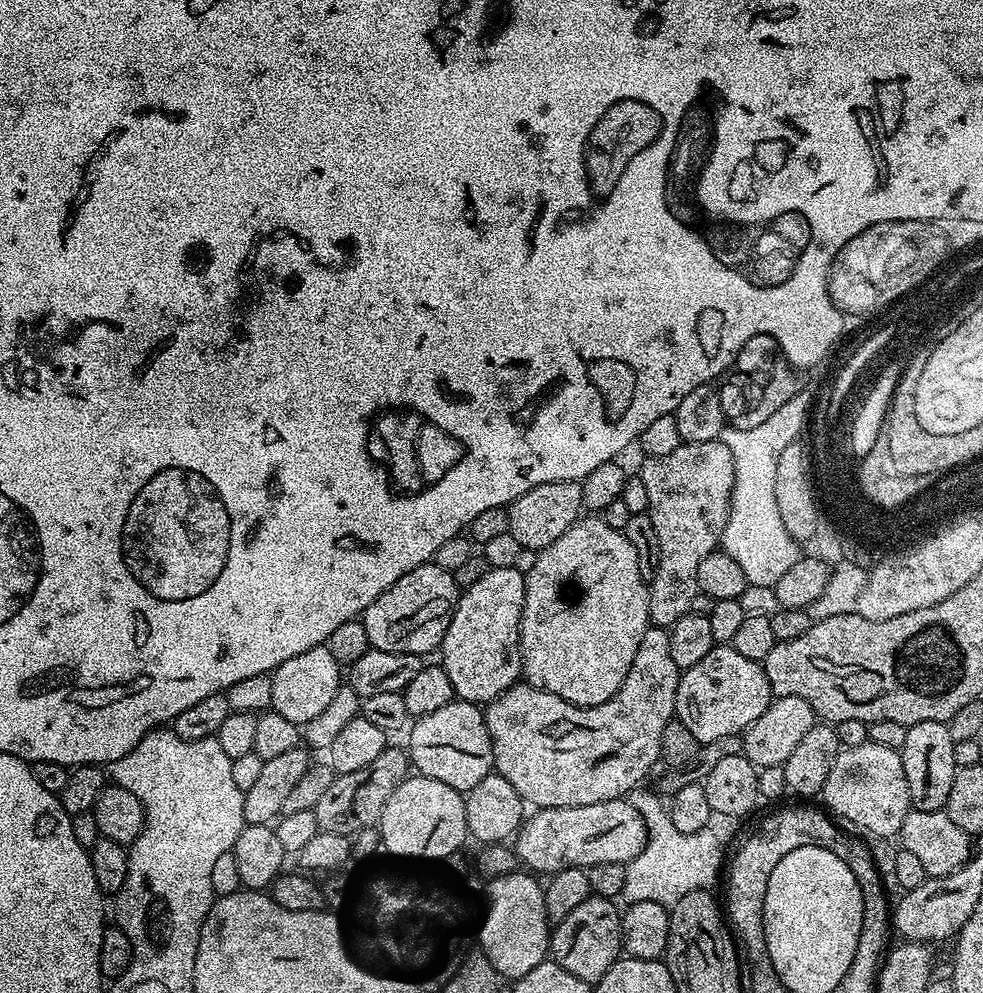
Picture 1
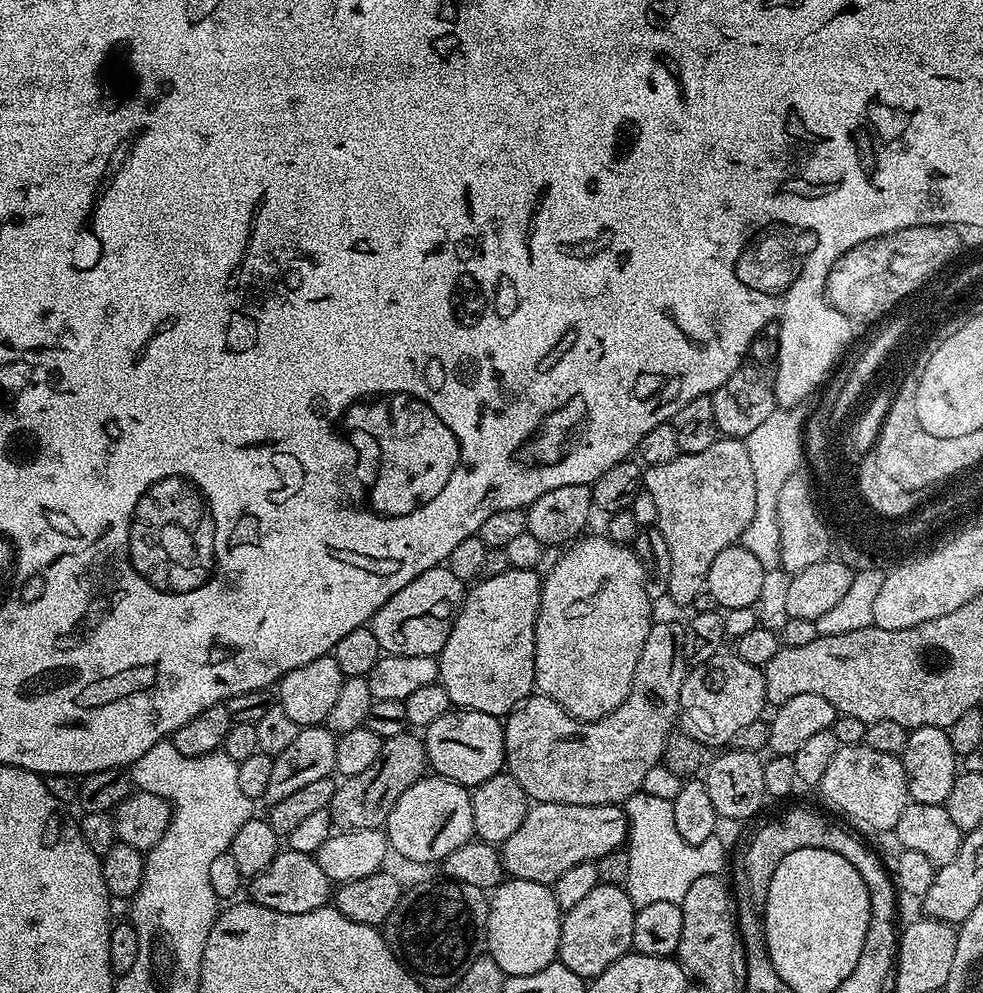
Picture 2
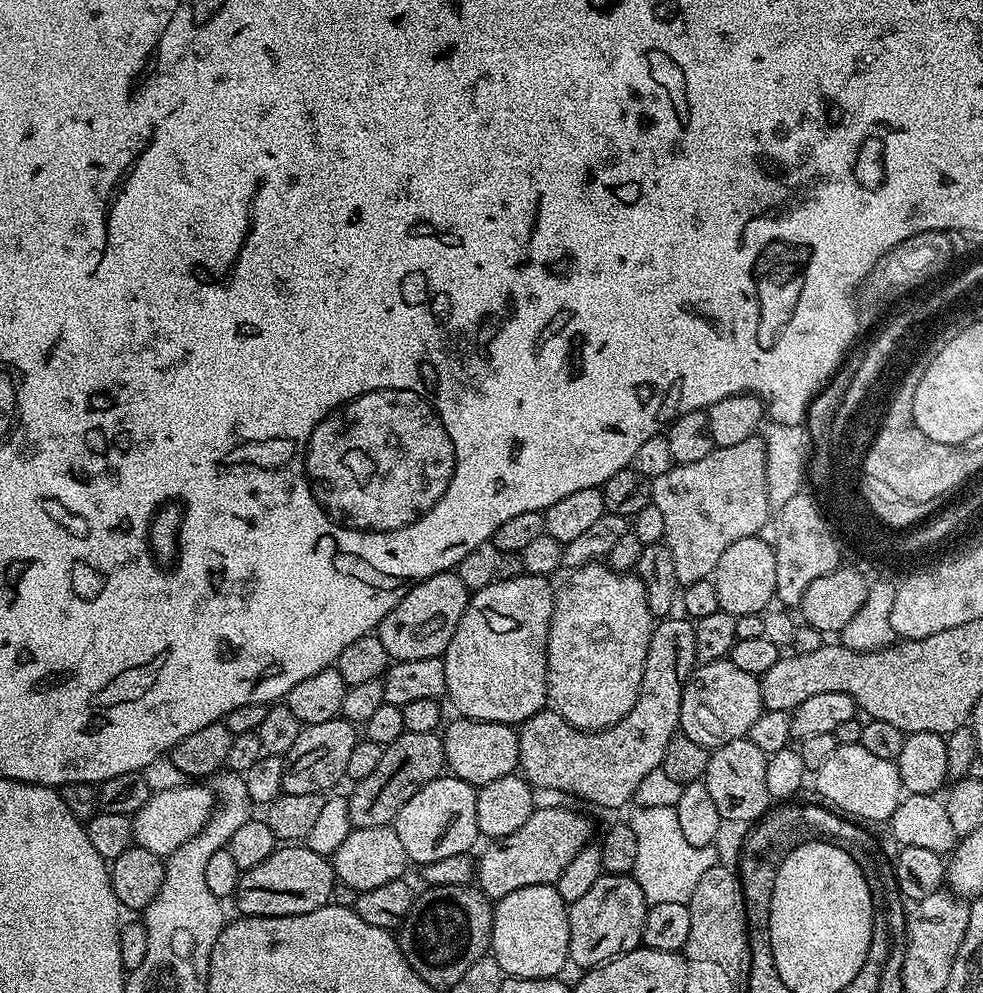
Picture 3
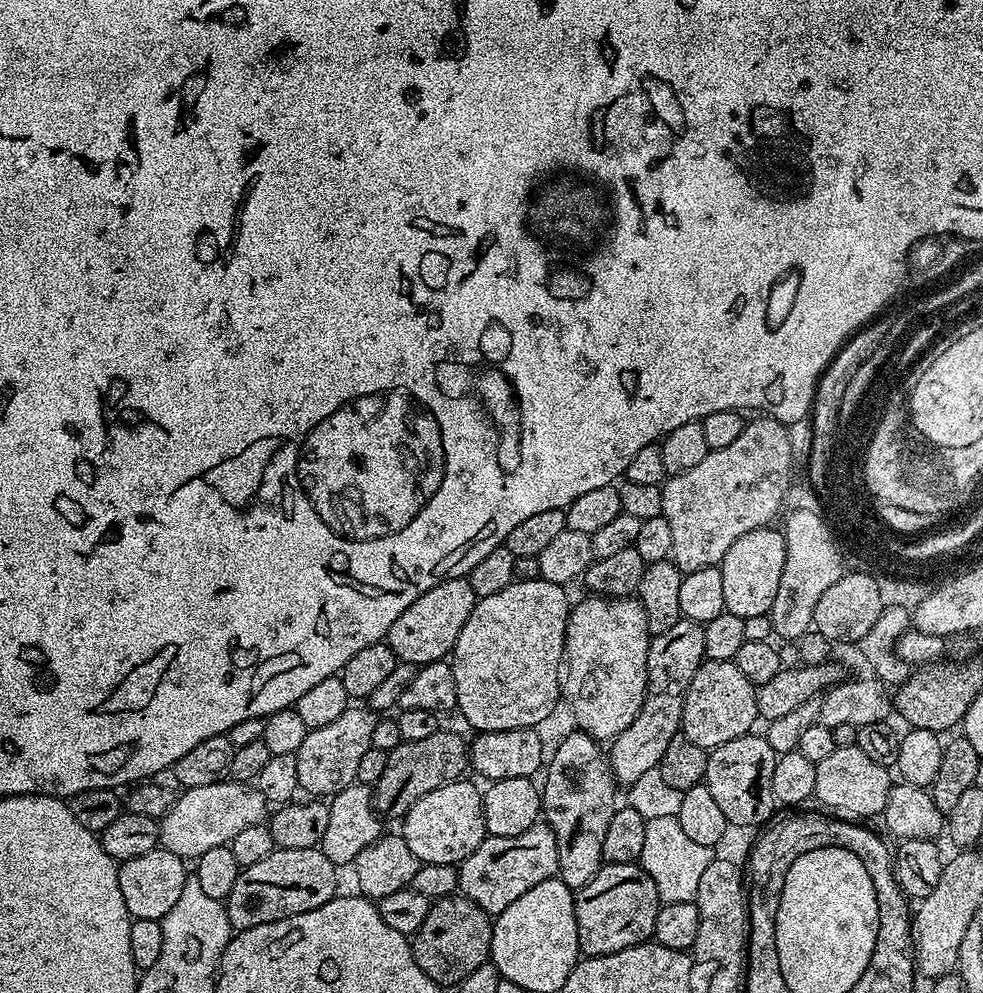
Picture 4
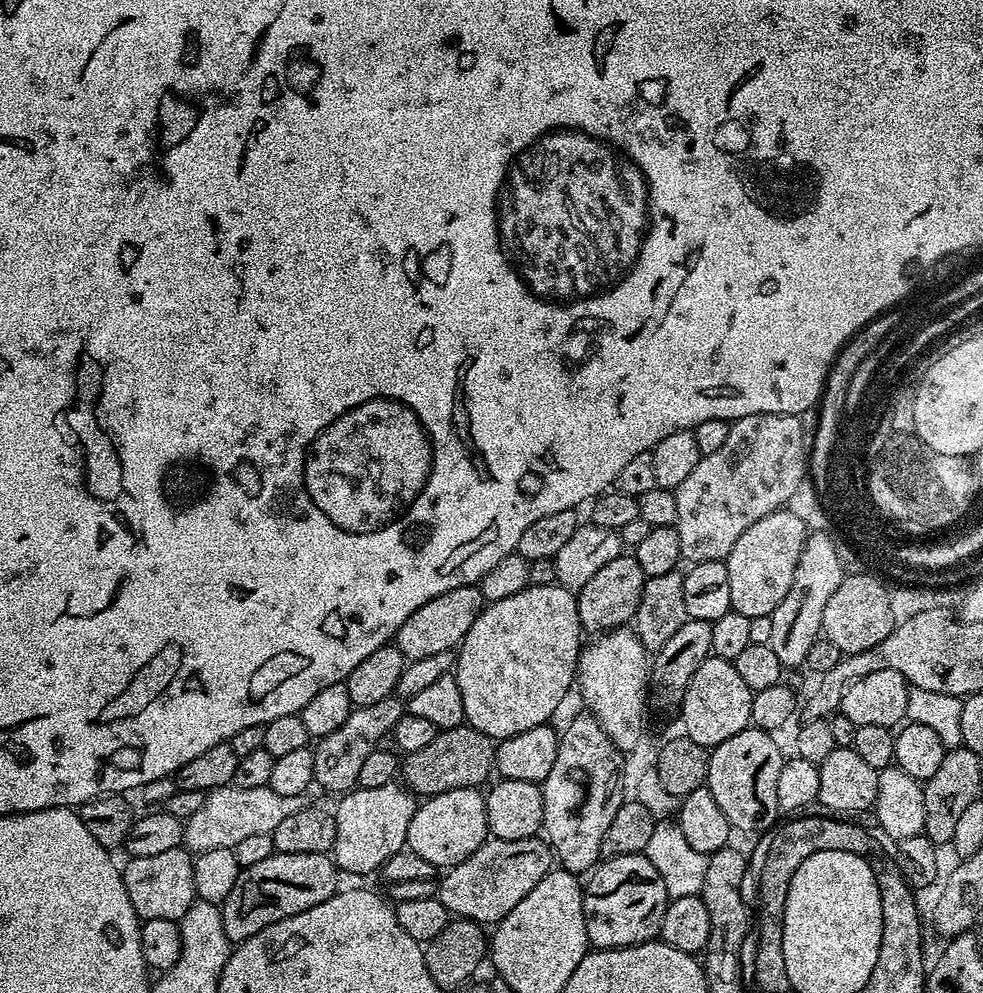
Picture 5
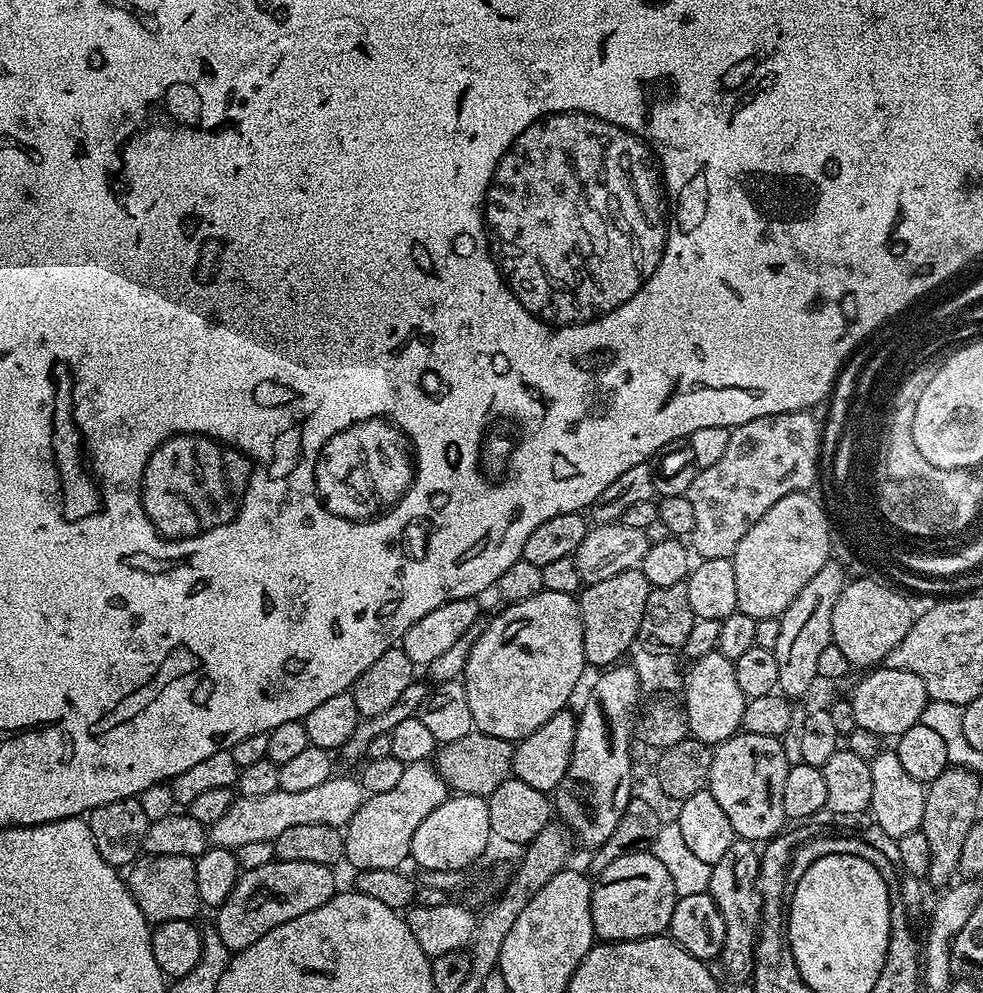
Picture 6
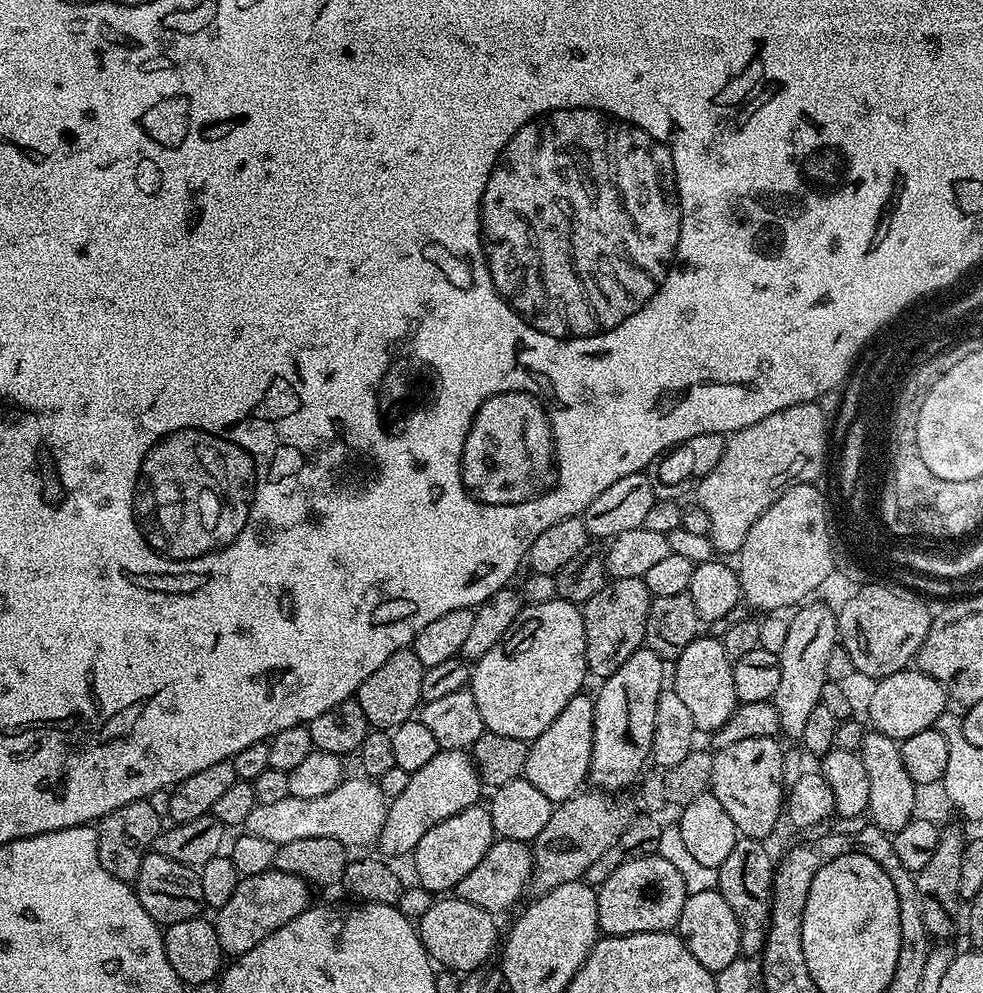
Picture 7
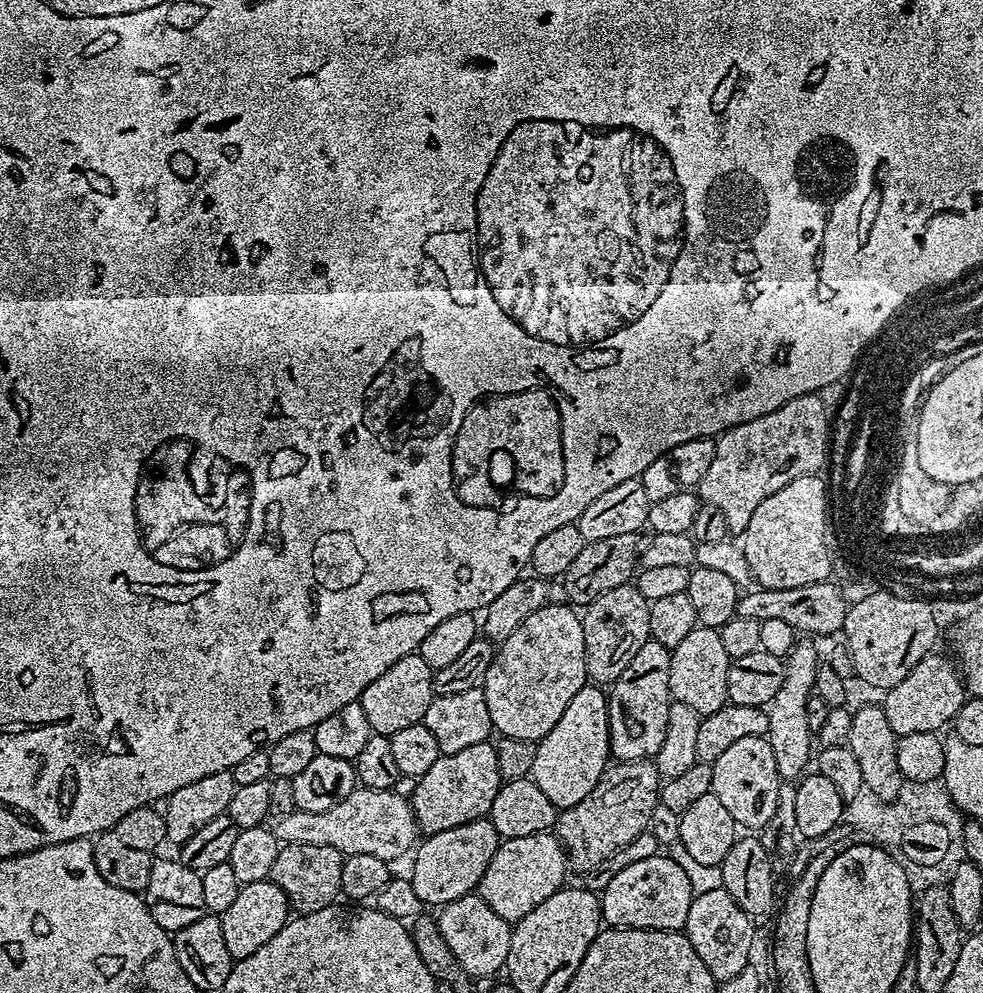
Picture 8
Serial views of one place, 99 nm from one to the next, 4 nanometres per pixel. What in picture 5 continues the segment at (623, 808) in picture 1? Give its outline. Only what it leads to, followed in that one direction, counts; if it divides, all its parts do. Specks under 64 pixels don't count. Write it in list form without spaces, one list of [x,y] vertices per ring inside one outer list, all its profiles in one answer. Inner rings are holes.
[[[541,837],[518,840],[489,838],[474,854],[445,871],[443,875],[445,877],[439,879],[436,898],[455,917],[472,920],[482,926],[492,926],[499,923],[501,918],[505,917],[541,881],[541,878],[551,871],[551,868],[551,847]]]

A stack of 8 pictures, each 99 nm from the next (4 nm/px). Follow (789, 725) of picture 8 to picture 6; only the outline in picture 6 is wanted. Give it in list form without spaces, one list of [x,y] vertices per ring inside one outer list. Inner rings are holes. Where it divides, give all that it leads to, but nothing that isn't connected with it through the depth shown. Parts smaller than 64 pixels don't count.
[[[826,563],[802,590],[798,590],[798,598],[786,606],[780,615],[778,626],[778,646],[774,650],[778,658],[778,688],[789,698],[804,698],[808,687],[818,680],[818,658],[822,650],[832,643],[832,615],[834,602],[838,602],[838,594],[846,583],[845,569],[833,563]]]

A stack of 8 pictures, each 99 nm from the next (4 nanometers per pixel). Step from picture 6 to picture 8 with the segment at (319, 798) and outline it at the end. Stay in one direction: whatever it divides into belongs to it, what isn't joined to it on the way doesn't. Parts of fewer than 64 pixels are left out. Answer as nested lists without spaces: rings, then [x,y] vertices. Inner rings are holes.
[[[358,786],[347,798],[342,798],[338,806],[330,806],[330,810],[293,810],[283,813],[279,819],[274,824],[274,831],[284,844],[334,846],[334,850],[338,850],[344,857],[374,854],[374,858],[395,862],[399,856],[407,857],[418,844],[416,814],[409,797],[400,796],[390,788],[370,790]]]

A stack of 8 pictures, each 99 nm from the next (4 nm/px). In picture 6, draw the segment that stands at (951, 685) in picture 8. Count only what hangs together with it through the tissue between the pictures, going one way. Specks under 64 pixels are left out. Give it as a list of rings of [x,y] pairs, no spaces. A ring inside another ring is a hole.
[[[883,666],[861,676],[864,677],[857,682],[856,689],[850,693],[858,728],[870,730],[881,738],[887,738],[887,736],[895,738],[910,730],[910,726],[921,723],[929,702],[922,678],[910,674],[907,670],[888,669]]]

